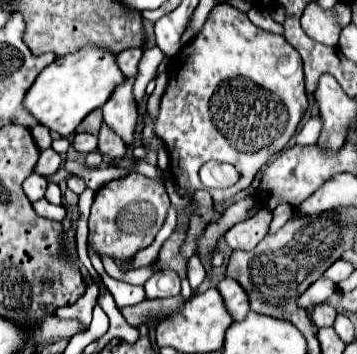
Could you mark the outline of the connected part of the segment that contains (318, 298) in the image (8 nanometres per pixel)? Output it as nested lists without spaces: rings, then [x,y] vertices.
[[[317,279],[313,285],[309,285],[309,289],[305,293],[299,295],[297,305],[309,311],[313,305],[329,301],[335,291],[337,291],[337,287],[335,287],[333,281],[329,281],[329,279]]]

